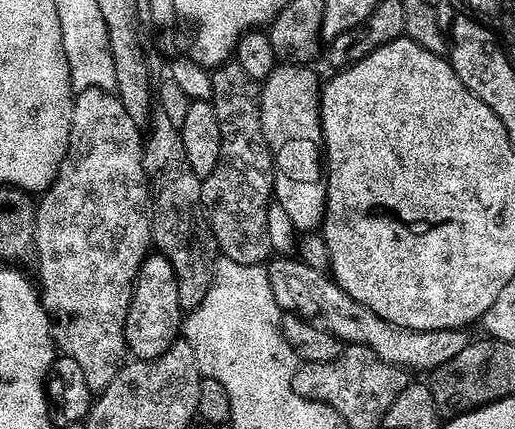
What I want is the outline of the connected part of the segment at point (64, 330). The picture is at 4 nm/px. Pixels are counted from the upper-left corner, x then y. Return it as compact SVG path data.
M98 88L91 90L83 90L76 93L73 98L73 113L71 114L71 134L67 142L67 154L63 158L63 162L59 166L57 176L53 180L50 188L46 188L43 195L36 201L37 217L35 218L35 261L37 260L37 272L41 275L39 279L39 291L41 294L41 301L43 306L49 312L49 315L54 323L53 334L55 337L55 344L64 355L75 358L75 362L79 362L79 367L83 369L83 375L87 377L87 386L95 394L100 394L107 386L111 386L111 382L115 378L115 374L119 374L119 370L127 362L127 349L125 347L125 323L127 322L127 310L131 306L131 294L133 293L133 283L139 272L139 266L145 260L146 256L150 255L151 245L153 243L153 226L151 223L151 185L149 179L145 177L145 167L143 166L143 154L145 149L143 147L143 132L142 129L135 122L131 122L130 116L127 115L127 110L123 110L123 102L119 102L119 98L113 92L104 92Z

